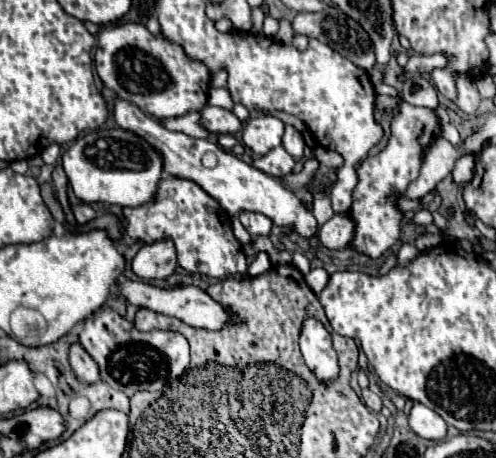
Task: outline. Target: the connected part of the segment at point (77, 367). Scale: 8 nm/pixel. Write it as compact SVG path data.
M72 343L70 345L70 367L72 371L78 375L80 381L84 383L96 383L100 379L98 375L98 365L94 363L94 359L84 351L84 347L80 343Z

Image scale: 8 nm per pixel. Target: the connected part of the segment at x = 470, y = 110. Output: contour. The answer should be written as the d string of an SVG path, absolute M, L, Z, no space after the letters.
M456 77L456 107L466 113L466 115L474 115L478 111L480 105L480 93L476 89L476 83L472 77Z

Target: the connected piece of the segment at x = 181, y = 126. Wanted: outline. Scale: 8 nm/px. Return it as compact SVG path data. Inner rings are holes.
M186 113L182 117L172 117L172 119L158 119L166 129L170 131L180 131L190 137L208 137L208 131L198 125L200 115L198 113Z

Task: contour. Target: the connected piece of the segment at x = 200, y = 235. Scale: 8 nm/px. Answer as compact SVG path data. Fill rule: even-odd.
M166 175L160 179L148 203L138 207L124 207L122 215L126 217L126 233L134 241L156 243L170 239L176 247L178 265L188 273L200 273L214 279L228 279L236 273L242 275L248 269L242 245L232 233L230 217L194 181L174 179Z

